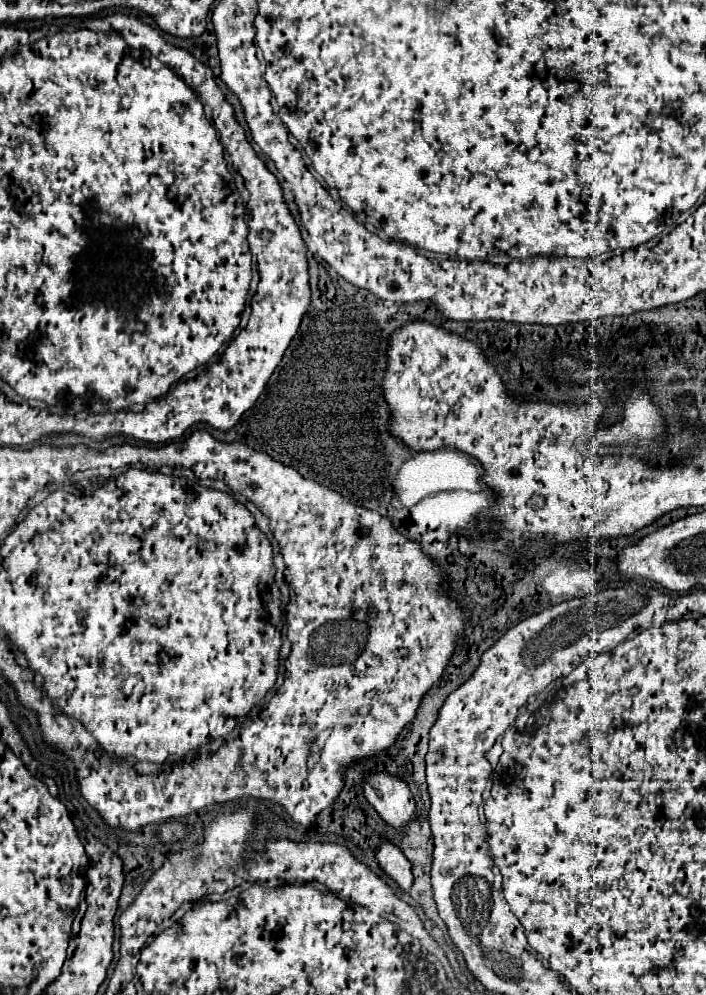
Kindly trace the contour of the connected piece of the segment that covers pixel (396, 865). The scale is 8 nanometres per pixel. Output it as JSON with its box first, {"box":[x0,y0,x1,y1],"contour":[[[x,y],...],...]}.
{"box":[377,841,413,891],"contour":[[[385,841],[381,843],[379,851],[377,851],[377,861],[381,865],[381,869],[399,883],[399,887],[403,891],[409,891],[413,885],[413,875],[411,875],[411,863],[407,861],[407,857],[401,853],[401,849],[397,849],[393,843]]]}

